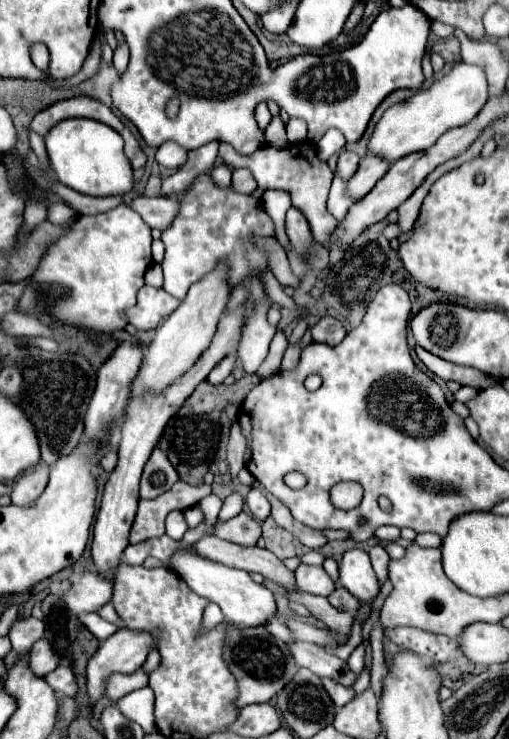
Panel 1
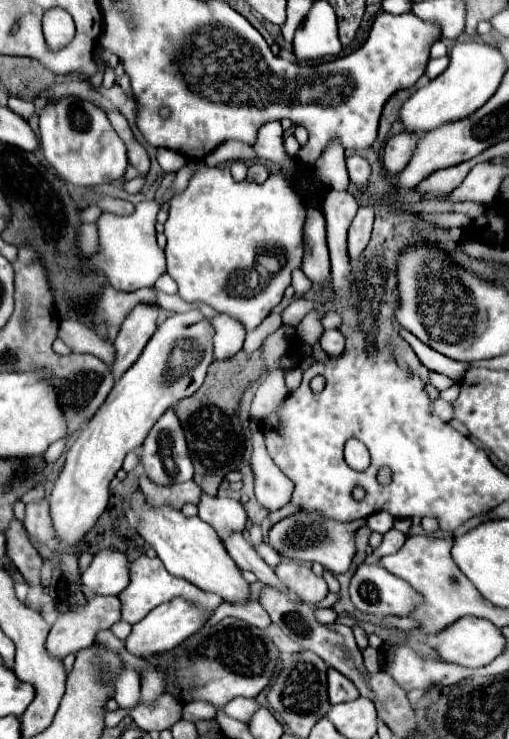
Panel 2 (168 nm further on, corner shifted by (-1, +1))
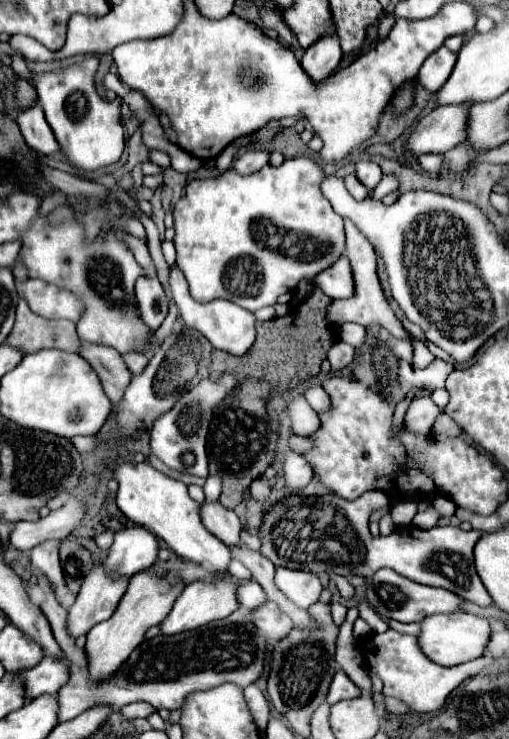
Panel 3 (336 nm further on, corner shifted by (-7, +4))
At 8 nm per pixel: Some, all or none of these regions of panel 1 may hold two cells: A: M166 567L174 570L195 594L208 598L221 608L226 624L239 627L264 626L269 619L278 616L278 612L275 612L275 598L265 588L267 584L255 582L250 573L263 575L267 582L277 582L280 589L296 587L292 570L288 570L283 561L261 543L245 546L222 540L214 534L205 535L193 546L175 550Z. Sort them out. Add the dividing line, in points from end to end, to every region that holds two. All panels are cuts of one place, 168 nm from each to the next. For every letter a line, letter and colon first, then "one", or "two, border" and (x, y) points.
A: two, border (191, 548), (214, 561), (220, 561), (226, 565), (250, 572)

